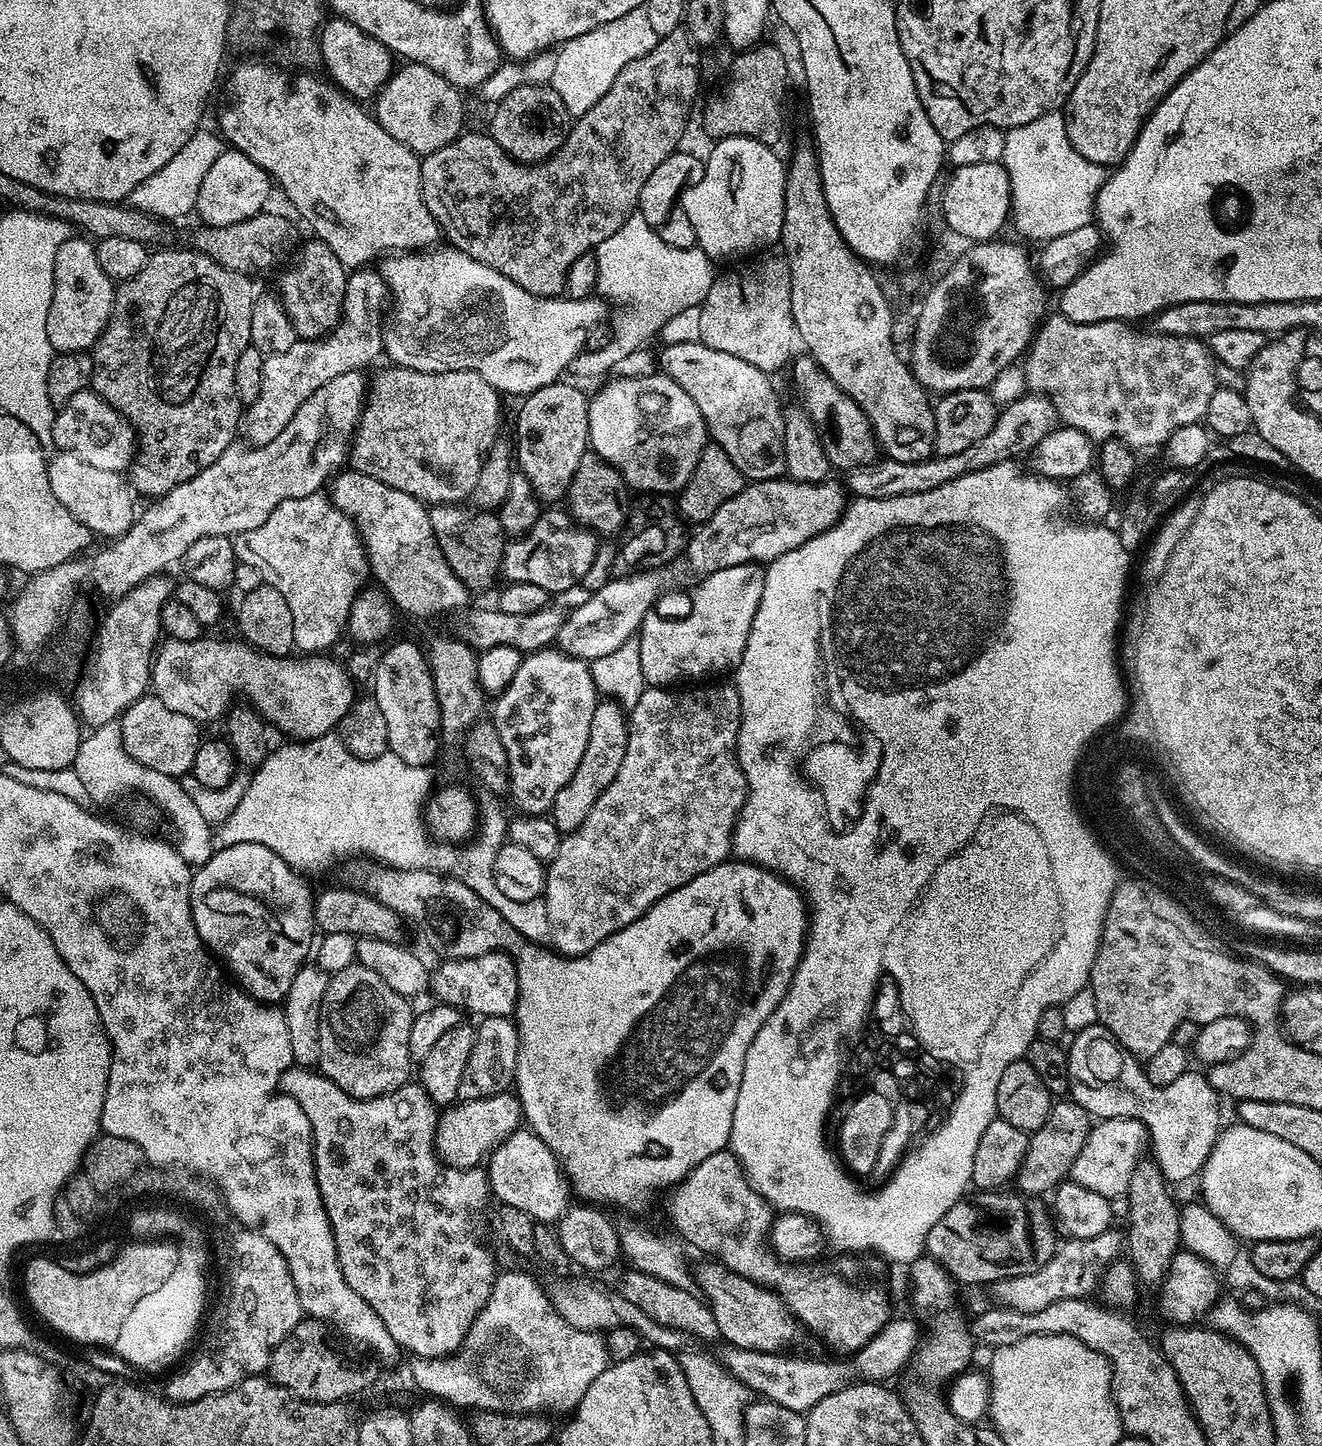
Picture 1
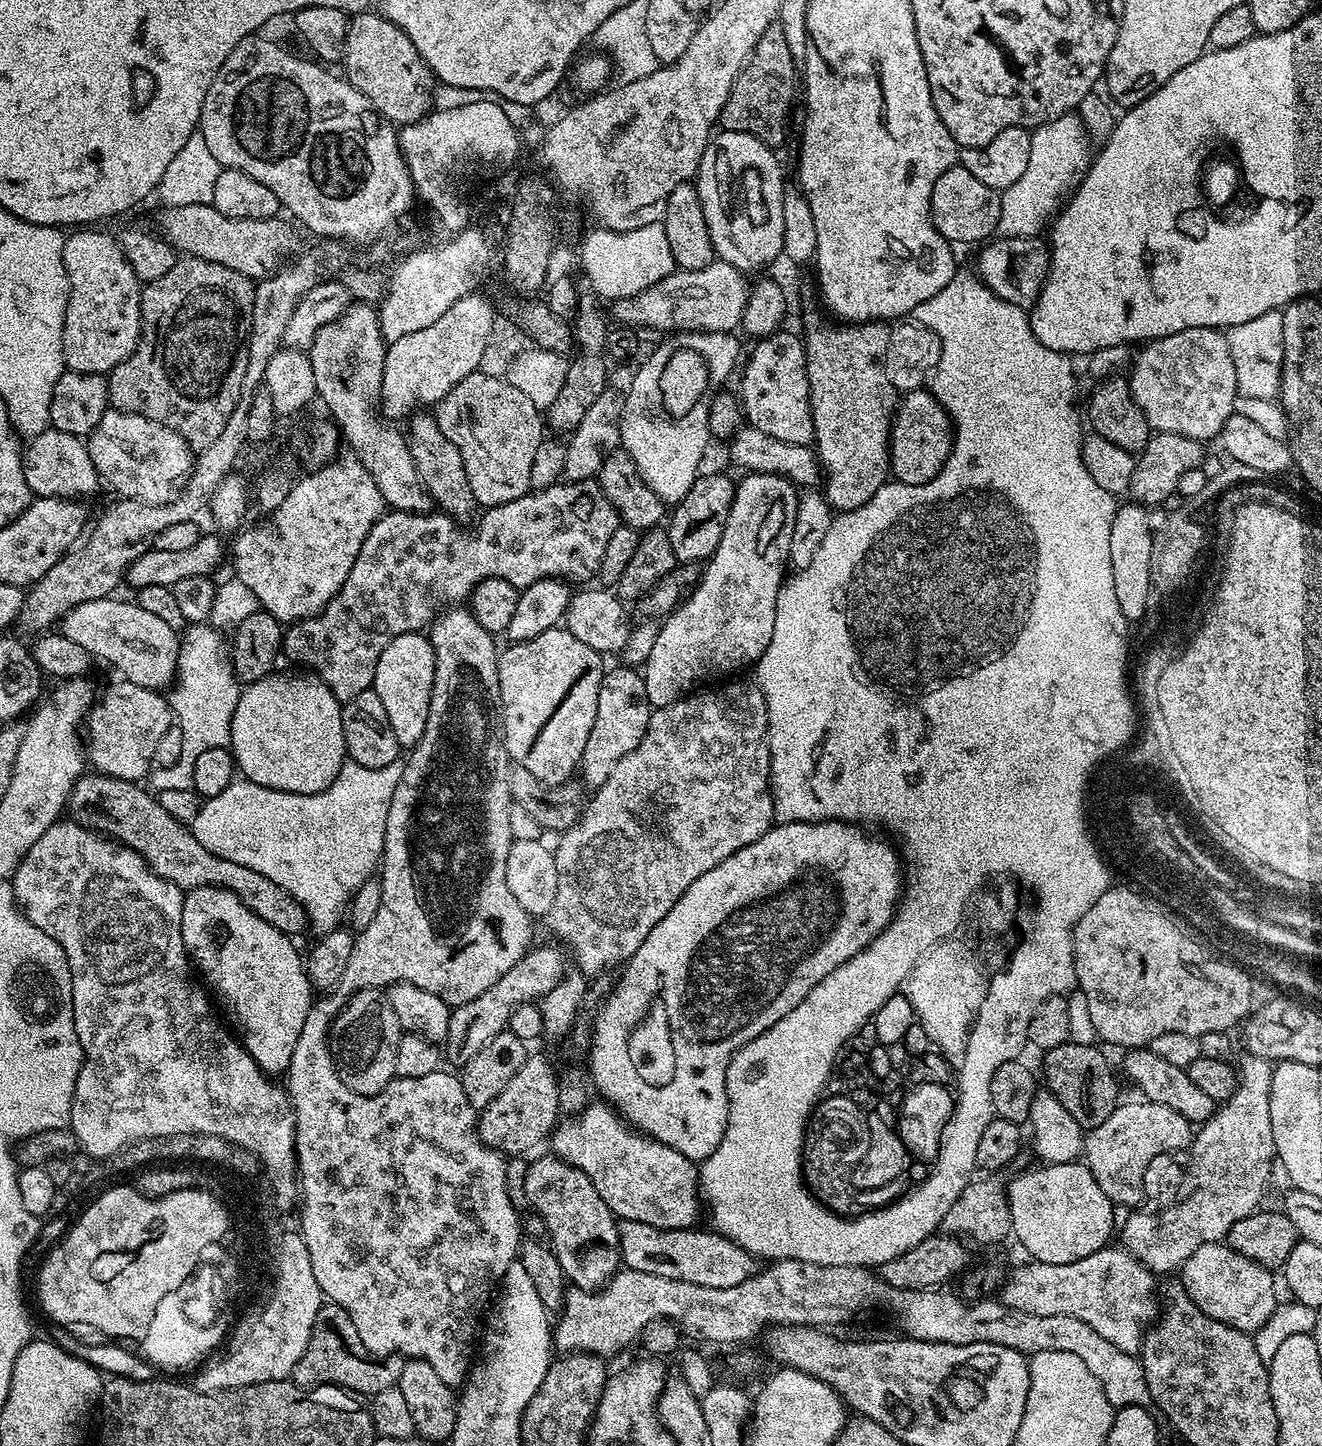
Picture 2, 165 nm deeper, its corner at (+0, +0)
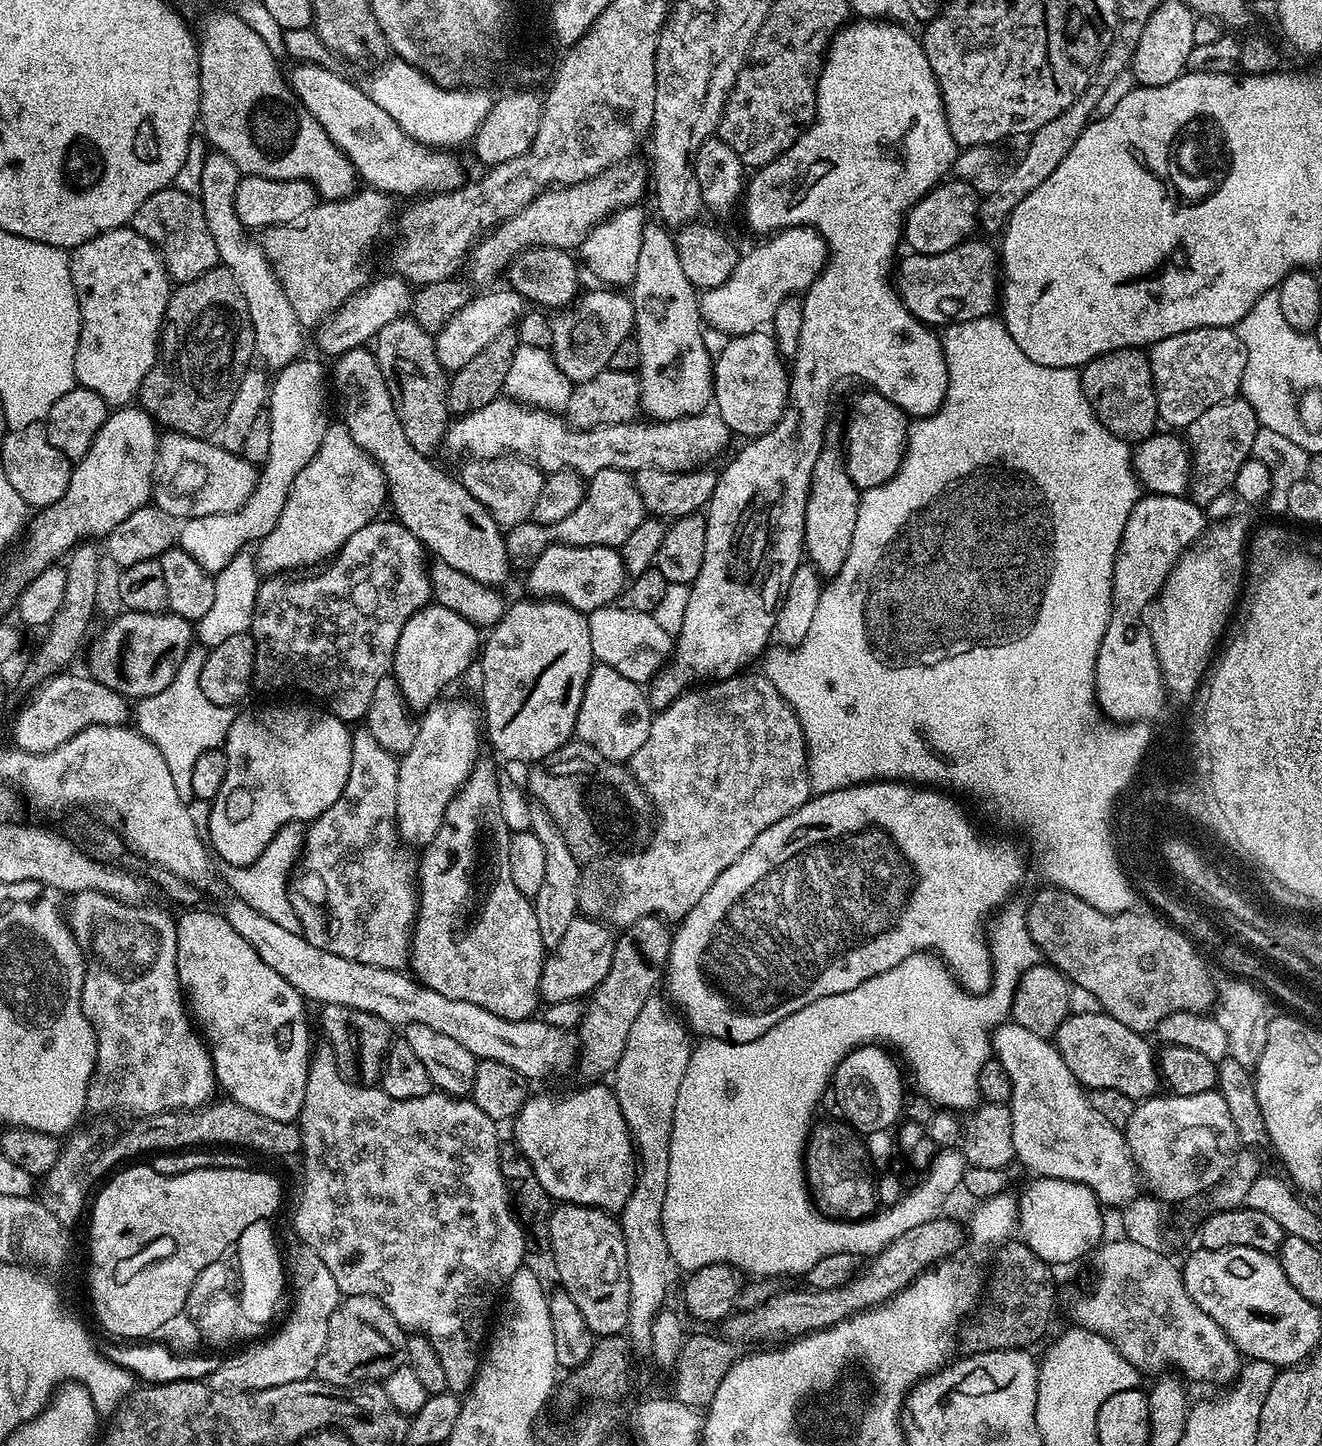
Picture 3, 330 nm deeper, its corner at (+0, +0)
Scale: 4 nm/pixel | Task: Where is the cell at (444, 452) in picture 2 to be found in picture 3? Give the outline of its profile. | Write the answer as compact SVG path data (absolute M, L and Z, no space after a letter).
M411 318L386 322L386 326L382 326L382 330L378 330L378 334L374 337L374 351L378 370L382 370L382 378L390 390L398 422L402 422L402 430L406 430L410 446L414 446L414 450L418 450L422 455L431 457L432 451L443 445L450 423L448 411L450 376L436 357L436 341L433 333L418 326L418 322Z

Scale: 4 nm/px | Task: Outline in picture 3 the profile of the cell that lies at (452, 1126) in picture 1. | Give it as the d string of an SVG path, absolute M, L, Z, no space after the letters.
M644 916L617 937L611 968L591 993L578 1025L578 1068L580 1066L580 1072L586 1080L598 1080L615 1071L625 1049L630 1026L638 1018L642 1006L655 993L659 978L661 981L671 944L672 932L666 927L667 923L661 917Z

